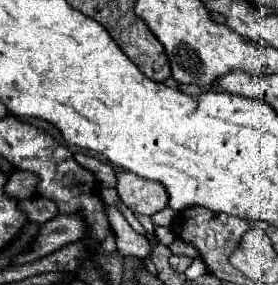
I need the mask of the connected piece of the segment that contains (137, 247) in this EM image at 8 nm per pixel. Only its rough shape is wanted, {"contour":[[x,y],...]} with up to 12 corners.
{"contour":[[105,205],[105,211],[123,255],[151,255],[149,241],[135,233],[119,213]]}

